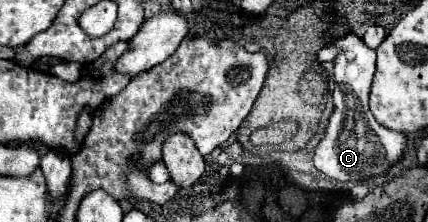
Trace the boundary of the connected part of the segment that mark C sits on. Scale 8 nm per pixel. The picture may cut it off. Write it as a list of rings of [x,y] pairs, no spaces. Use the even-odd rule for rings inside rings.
[[[347,34],[333,42],[341,54],[335,58],[335,110],[329,118],[325,136],[315,148],[315,168],[337,182],[367,182],[369,178],[383,176],[393,164],[397,164],[405,150],[407,138],[403,132],[381,126],[369,110],[369,90],[375,72],[375,52],[363,44],[355,34]]]

